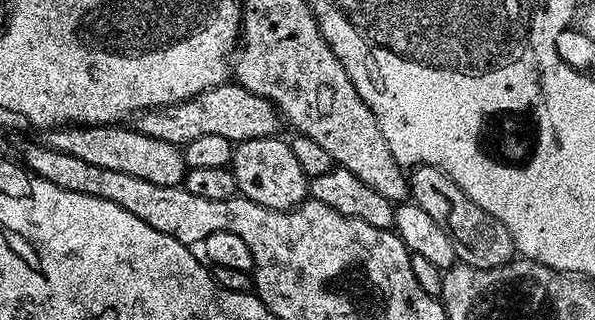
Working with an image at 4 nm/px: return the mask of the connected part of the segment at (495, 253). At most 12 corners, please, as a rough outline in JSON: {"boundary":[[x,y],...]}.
{"boundary":[[434,166],[409,196],[451,236],[458,263],[514,261],[511,232]]}

